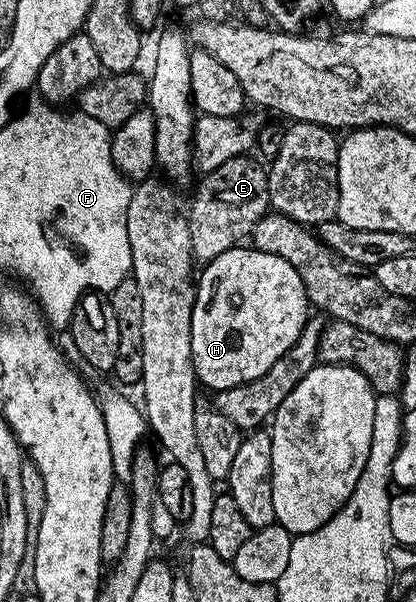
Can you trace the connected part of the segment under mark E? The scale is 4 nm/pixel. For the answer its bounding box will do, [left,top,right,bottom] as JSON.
[186,157,270,261]

